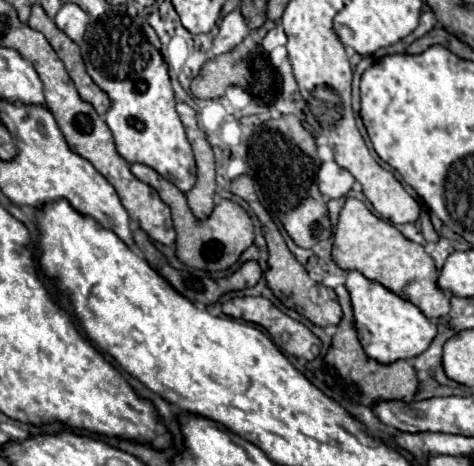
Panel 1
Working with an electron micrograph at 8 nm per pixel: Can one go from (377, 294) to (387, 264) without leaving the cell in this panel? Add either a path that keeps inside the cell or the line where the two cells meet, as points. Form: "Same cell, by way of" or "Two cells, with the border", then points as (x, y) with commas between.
Two cells, with the border (347, 271), (357, 270), (368, 280), (379, 282), (388, 290), (398, 294), (398, 296), (417, 304), (418, 308), (432, 320)

